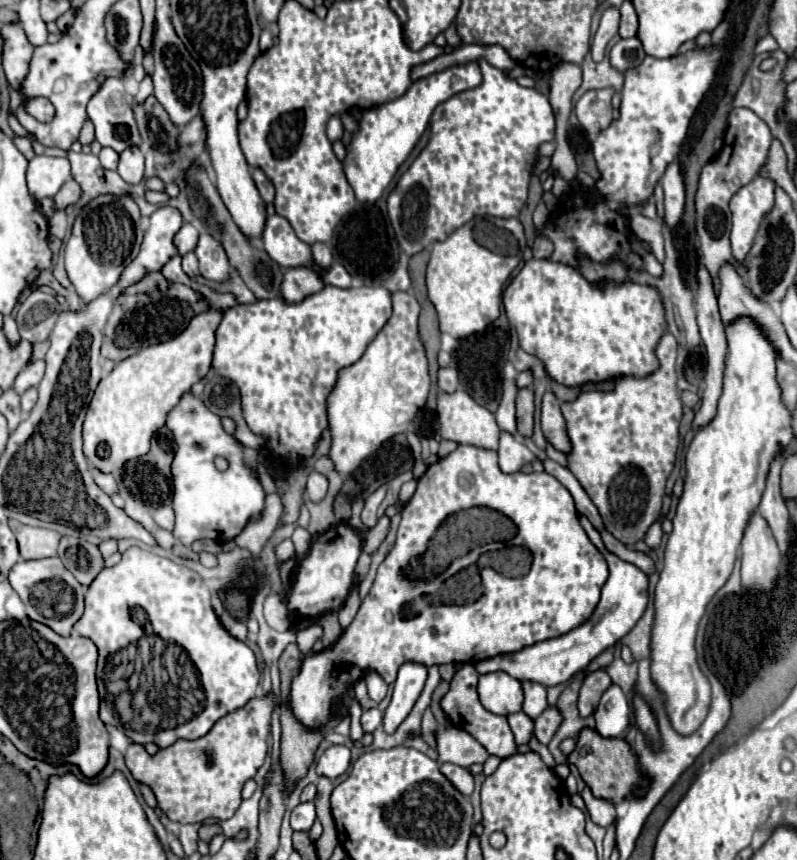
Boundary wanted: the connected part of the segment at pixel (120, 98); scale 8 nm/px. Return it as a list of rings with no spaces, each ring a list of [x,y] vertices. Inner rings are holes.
[[[108,78],[104,82],[104,86],[90,98],[88,102],[88,118],[92,120],[92,124],[96,126],[96,140],[102,146],[108,146],[112,150],[116,150],[118,154],[130,146],[140,146],[140,134],[136,128],[136,120],[132,114],[132,96],[124,90],[122,80],[118,78]]]

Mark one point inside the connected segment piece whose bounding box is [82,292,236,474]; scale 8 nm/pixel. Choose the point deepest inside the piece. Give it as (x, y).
(130, 404)

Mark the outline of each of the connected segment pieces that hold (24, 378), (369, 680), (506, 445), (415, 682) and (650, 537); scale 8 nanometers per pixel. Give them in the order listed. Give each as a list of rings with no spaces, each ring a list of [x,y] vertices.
[[[34,360],[30,366],[26,366],[26,368],[16,376],[16,382],[14,382],[12,390],[14,390],[16,394],[24,394],[28,388],[38,386],[42,376],[44,376],[44,360]]]
[[[370,672],[366,678],[366,684],[368,684],[368,694],[374,702],[380,702],[384,696],[386,696],[386,690],[388,690],[388,684],[376,674],[376,672]]]
[[[500,434],[500,448],[498,448],[498,458],[500,458],[500,470],[506,474],[516,474],[520,468],[528,462],[534,462],[534,454],[518,442],[512,434]]]
[[[404,662],[398,670],[398,678],[394,682],[392,700],[384,712],[384,730],[392,734],[400,722],[410,714],[414,702],[418,700],[424,682],[426,682],[428,668],[416,662]]]
[[[656,520],[656,522],[650,526],[650,530],[648,530],[644,542],[646,542],[648,548],[656,550],[656,548],[660,546],[660,540],[662,540],[662,528],[660,528],[660,520]]]

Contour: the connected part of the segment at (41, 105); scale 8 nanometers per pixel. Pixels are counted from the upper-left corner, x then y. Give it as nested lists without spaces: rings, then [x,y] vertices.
[[[22,96],[22,104],[24,104],[24,110],[34,116],[36,120],[40,122],[50,122],[52,120],[52,114],[54,114],[54,106],[50,104],[50,100],[46,98],[26,98]]]

